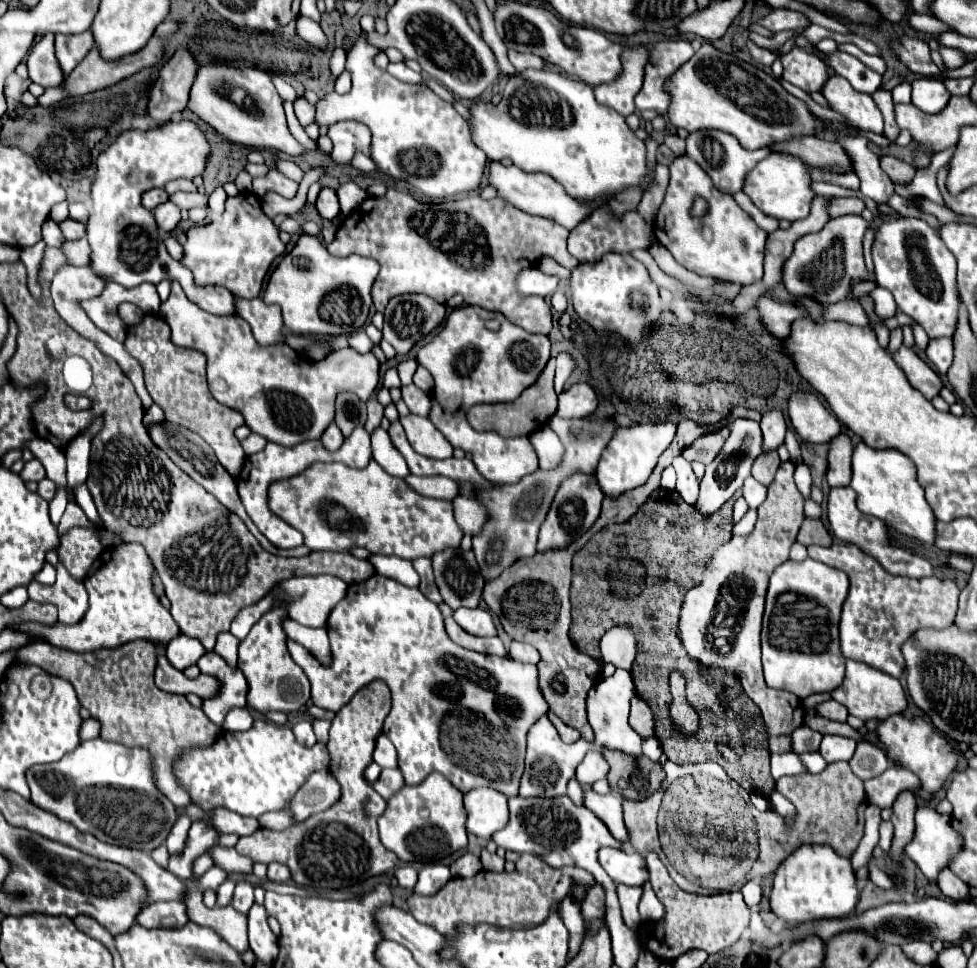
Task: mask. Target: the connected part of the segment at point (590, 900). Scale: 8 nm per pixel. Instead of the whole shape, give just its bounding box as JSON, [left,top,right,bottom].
[581,887,605,921]

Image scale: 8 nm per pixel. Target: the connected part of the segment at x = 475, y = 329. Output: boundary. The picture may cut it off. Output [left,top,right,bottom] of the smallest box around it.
[417,305,549,413]

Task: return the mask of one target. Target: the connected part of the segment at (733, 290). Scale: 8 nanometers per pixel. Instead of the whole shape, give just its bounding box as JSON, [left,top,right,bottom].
[713,283,741,301]

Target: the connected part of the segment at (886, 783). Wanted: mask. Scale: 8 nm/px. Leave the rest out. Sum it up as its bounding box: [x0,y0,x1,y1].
[865,767,921,807]

